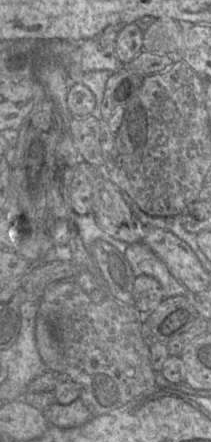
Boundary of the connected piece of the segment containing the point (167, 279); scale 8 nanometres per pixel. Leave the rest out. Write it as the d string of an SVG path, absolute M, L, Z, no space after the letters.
M143 242L130 244L124 255L131 266L134 276L155 278L160 283L165 298L191 295L171 275L161 259Z

